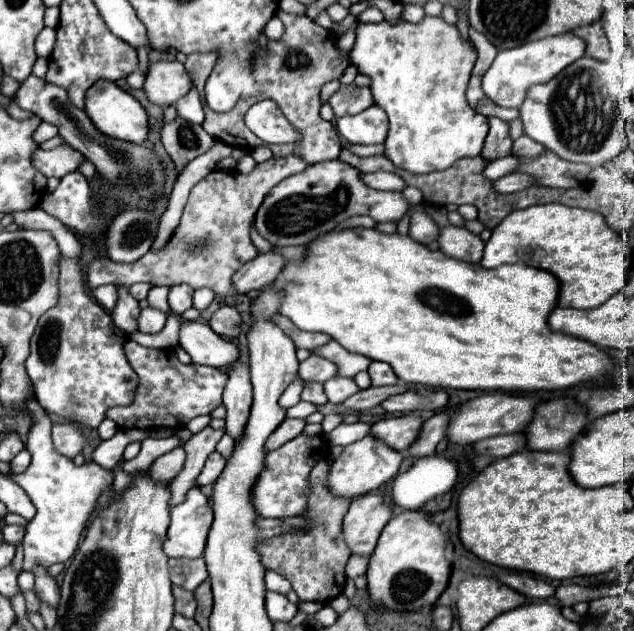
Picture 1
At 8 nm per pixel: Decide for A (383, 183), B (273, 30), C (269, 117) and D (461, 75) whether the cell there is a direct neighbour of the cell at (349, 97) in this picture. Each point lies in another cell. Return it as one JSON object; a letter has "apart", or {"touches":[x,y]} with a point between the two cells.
{"A":"apart","B":"apart","C":"apart","D":{"touches":[371,94]}}

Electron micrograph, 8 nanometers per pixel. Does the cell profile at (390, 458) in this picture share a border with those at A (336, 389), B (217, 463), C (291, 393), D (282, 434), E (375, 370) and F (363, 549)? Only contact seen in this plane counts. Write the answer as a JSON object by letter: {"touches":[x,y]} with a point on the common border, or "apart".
{"A":"apart","B":"apart","C":"apart","D":"apart","E":"apart","F":{"touches":[362,495]}}

